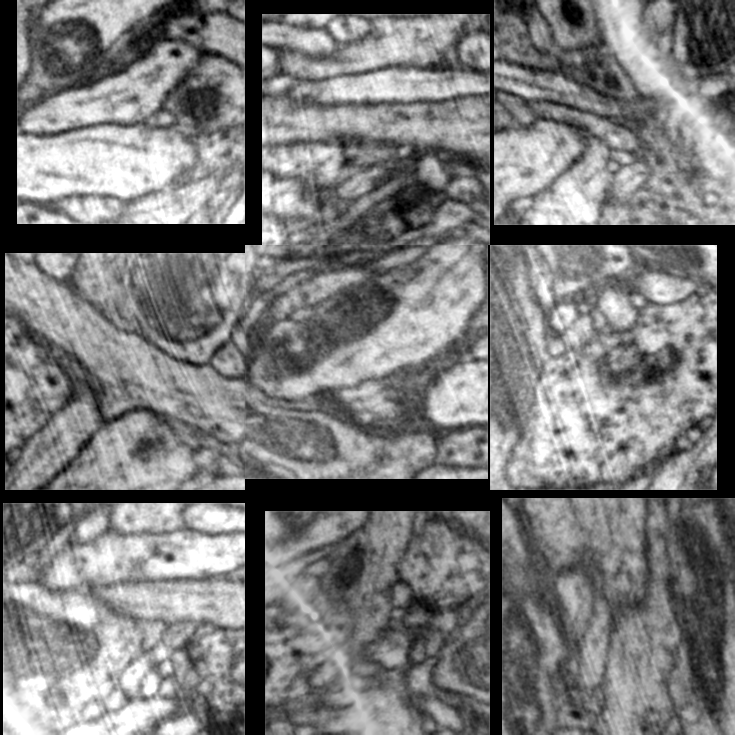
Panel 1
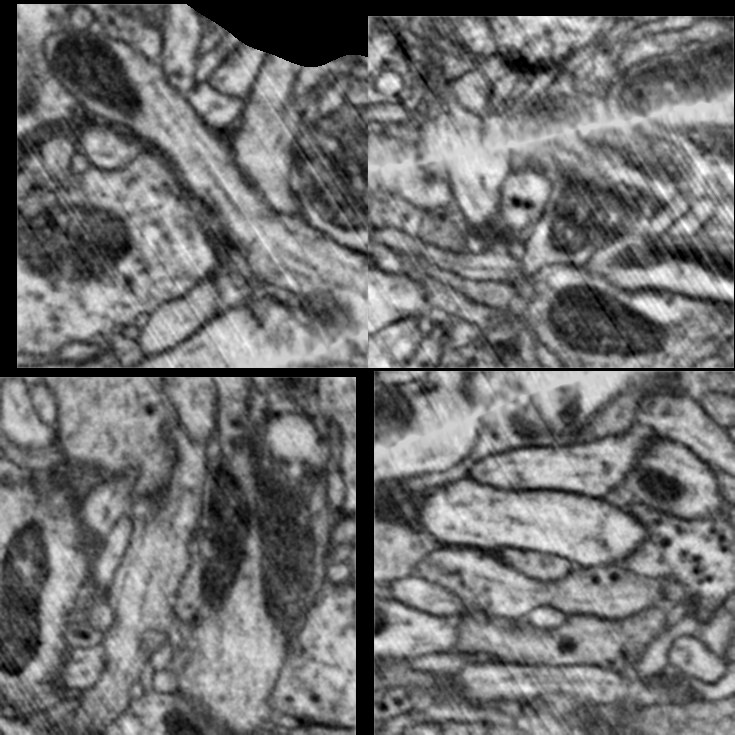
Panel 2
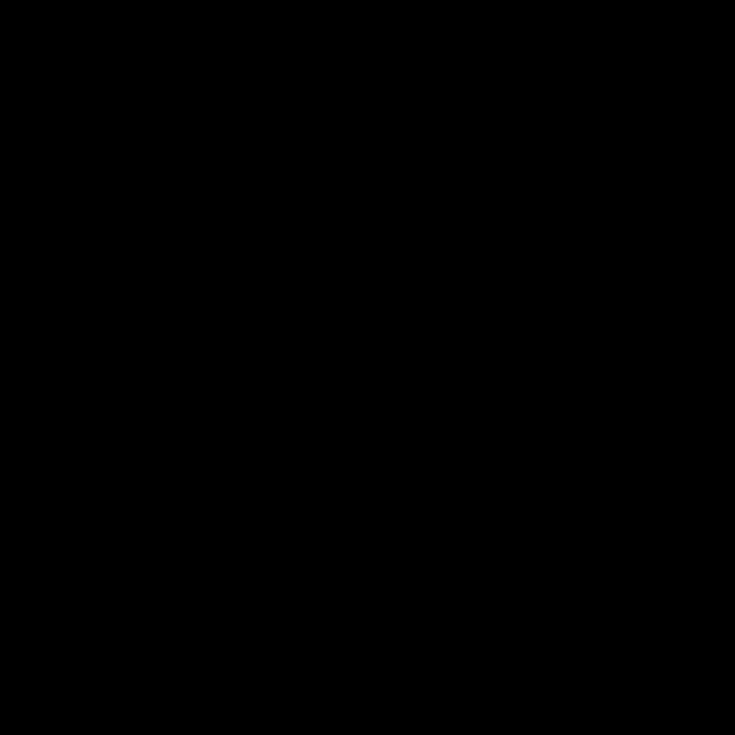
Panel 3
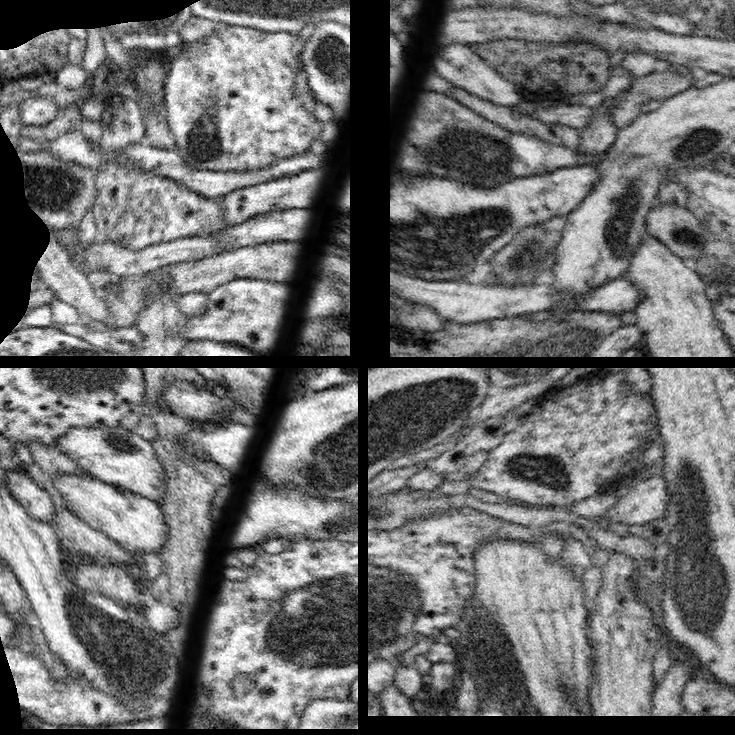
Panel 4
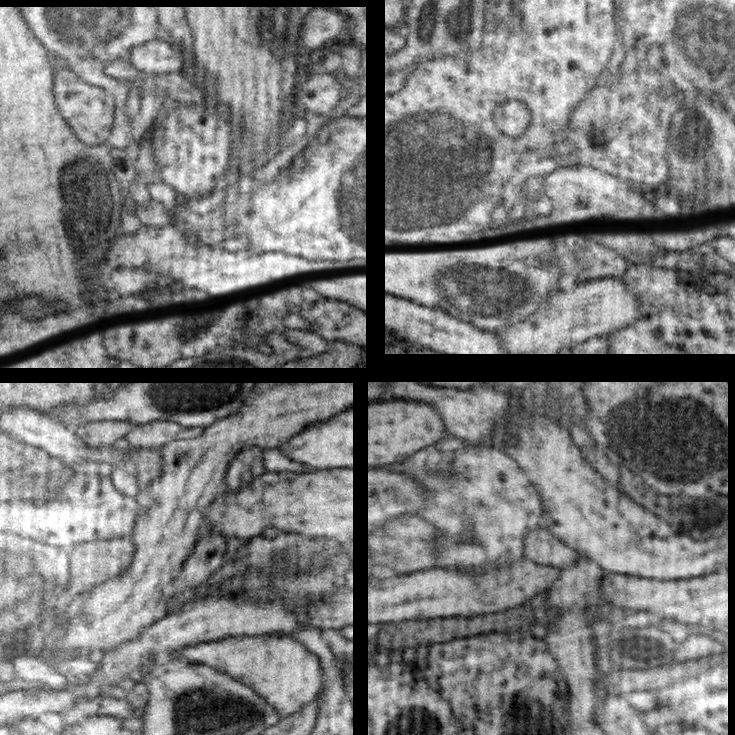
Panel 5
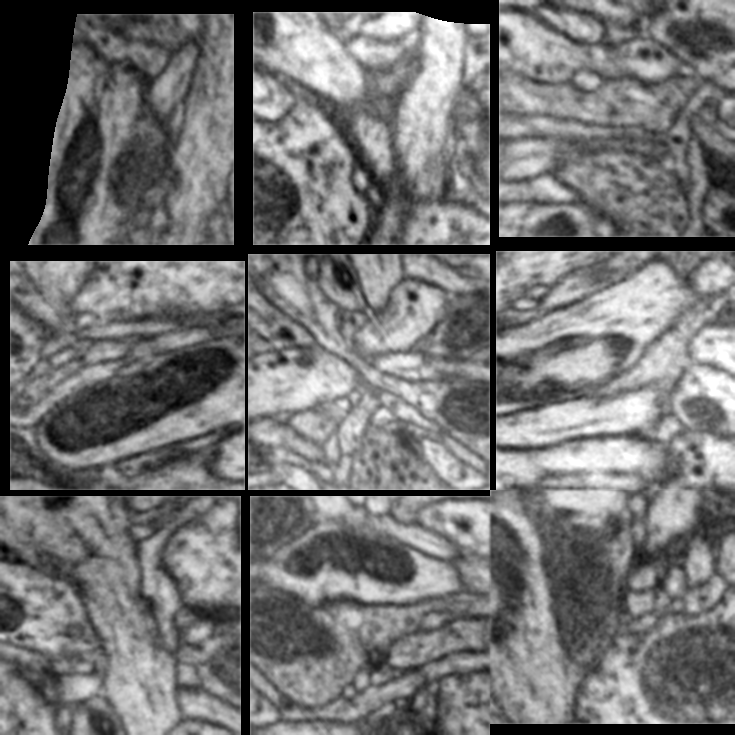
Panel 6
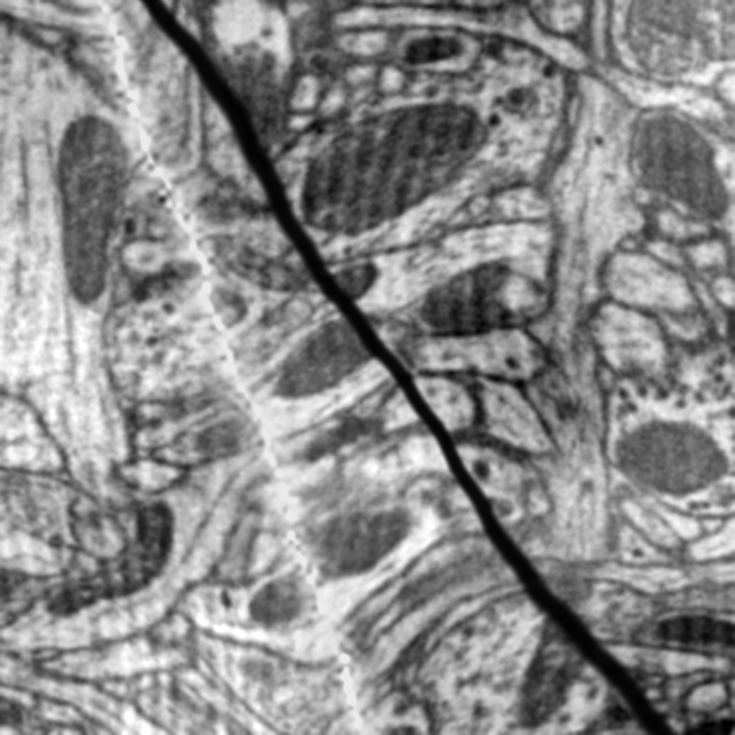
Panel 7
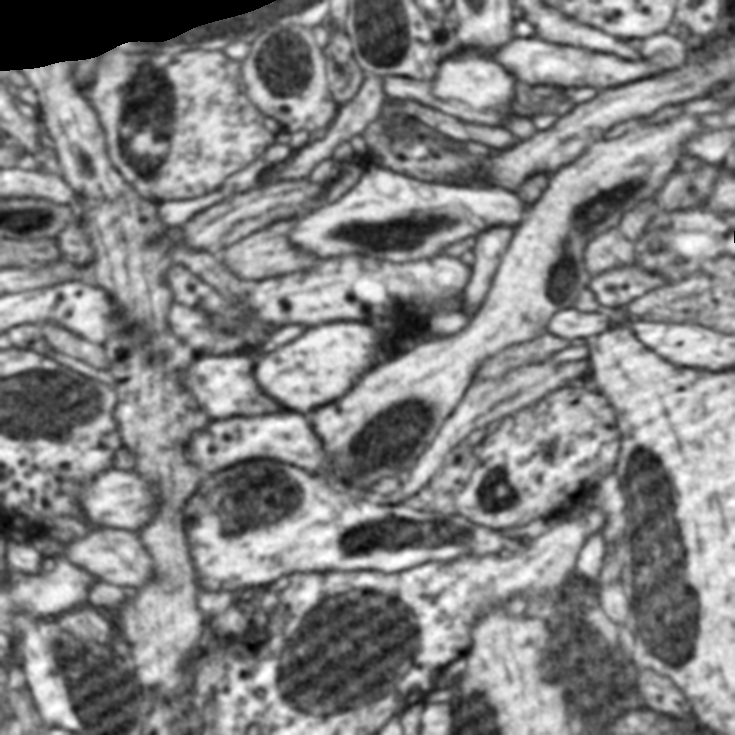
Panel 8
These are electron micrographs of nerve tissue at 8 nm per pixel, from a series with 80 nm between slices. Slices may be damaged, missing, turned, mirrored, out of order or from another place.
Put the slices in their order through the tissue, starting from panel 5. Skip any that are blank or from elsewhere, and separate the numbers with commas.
5, 8, 7, 4, 6, 2, 1

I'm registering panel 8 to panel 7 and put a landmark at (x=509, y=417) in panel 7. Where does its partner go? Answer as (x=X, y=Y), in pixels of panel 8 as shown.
(x=214, y=379)

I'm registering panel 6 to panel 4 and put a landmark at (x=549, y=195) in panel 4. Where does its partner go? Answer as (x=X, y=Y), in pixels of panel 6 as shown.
(x=430, y=367)

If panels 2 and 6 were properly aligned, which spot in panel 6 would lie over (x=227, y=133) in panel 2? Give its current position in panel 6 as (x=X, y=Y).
(x=387, y=84)

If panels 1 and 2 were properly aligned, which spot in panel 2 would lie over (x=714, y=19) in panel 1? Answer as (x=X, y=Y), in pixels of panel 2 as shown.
(x=579, y=208)

